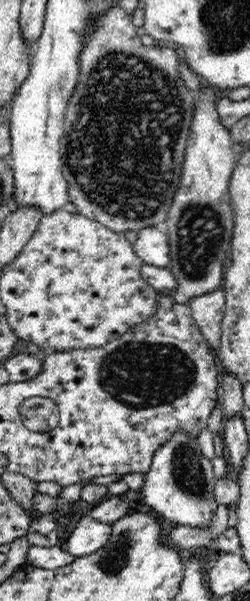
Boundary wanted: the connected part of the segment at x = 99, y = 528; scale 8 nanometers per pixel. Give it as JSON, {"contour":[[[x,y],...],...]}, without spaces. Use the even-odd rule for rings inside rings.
{"contour":[[[90,515],[82,517],[67,538],[66,551],[72,557],[85,557],[100,550],[112,534],[111,525],[98,522]]]}

